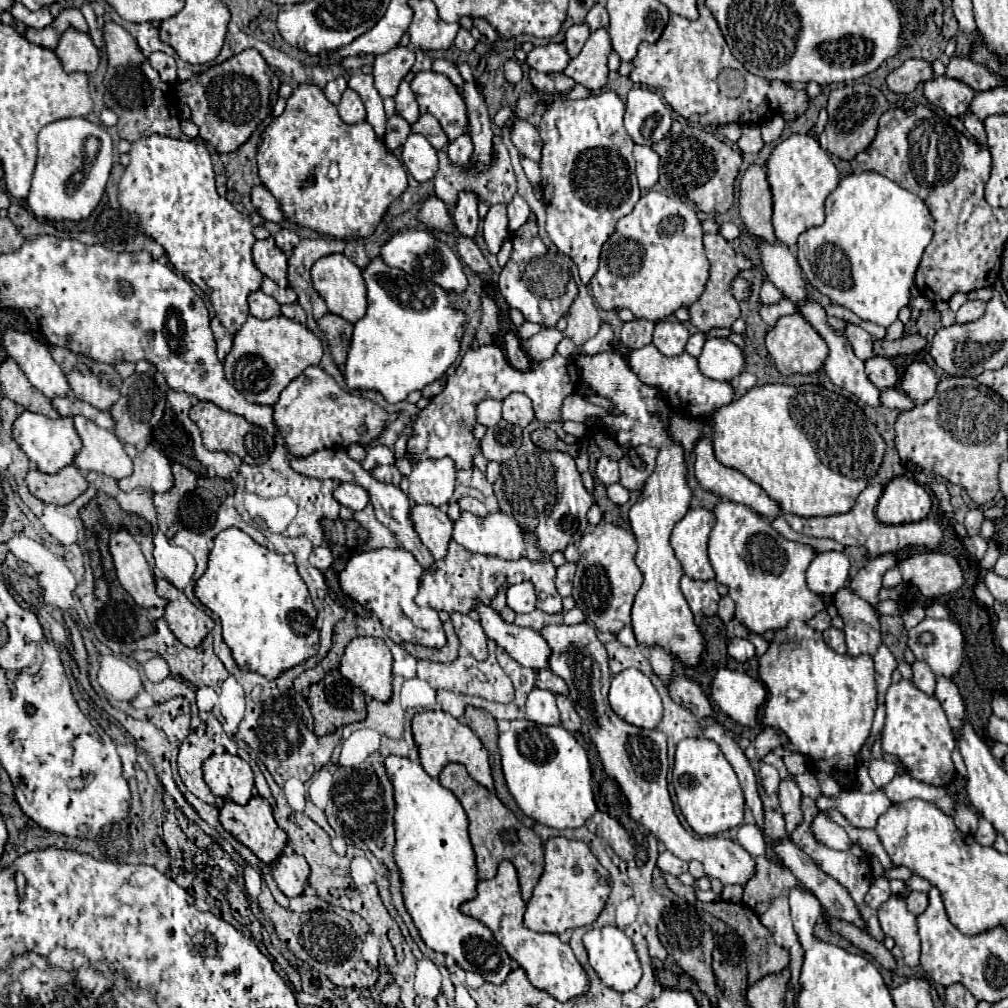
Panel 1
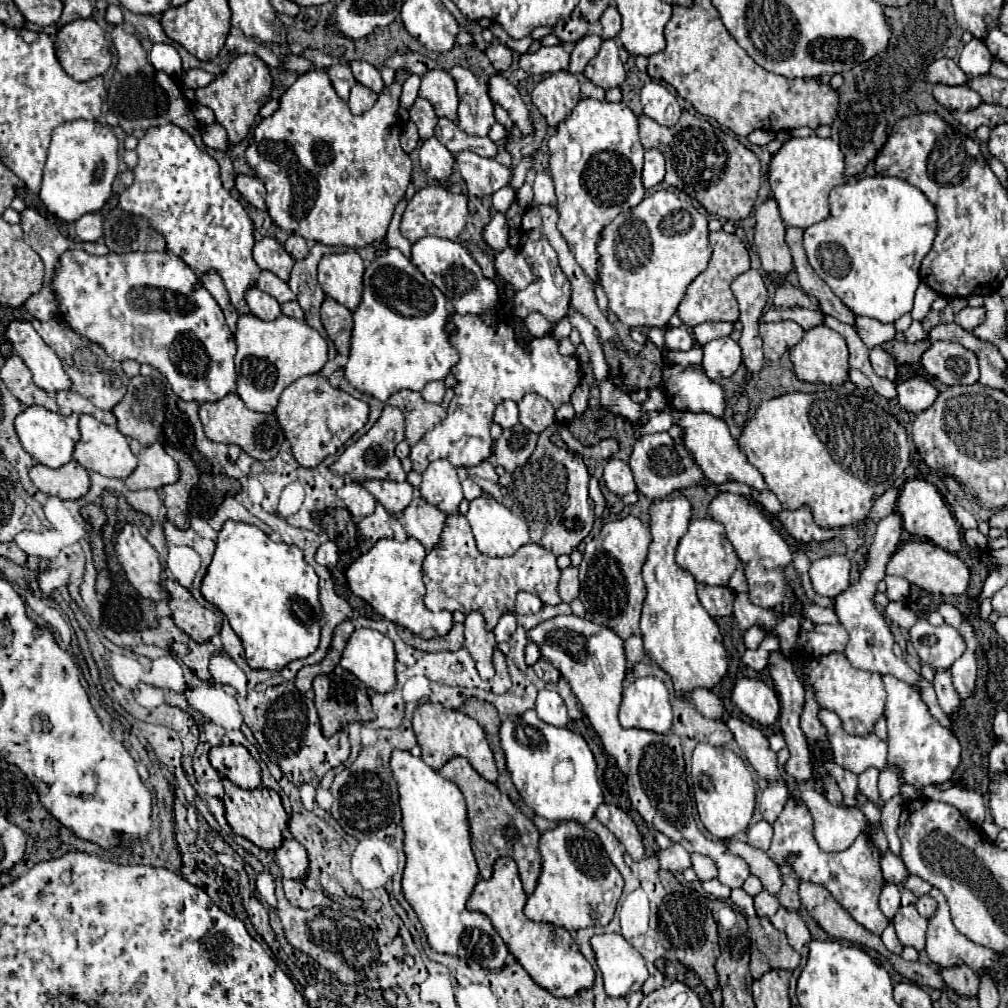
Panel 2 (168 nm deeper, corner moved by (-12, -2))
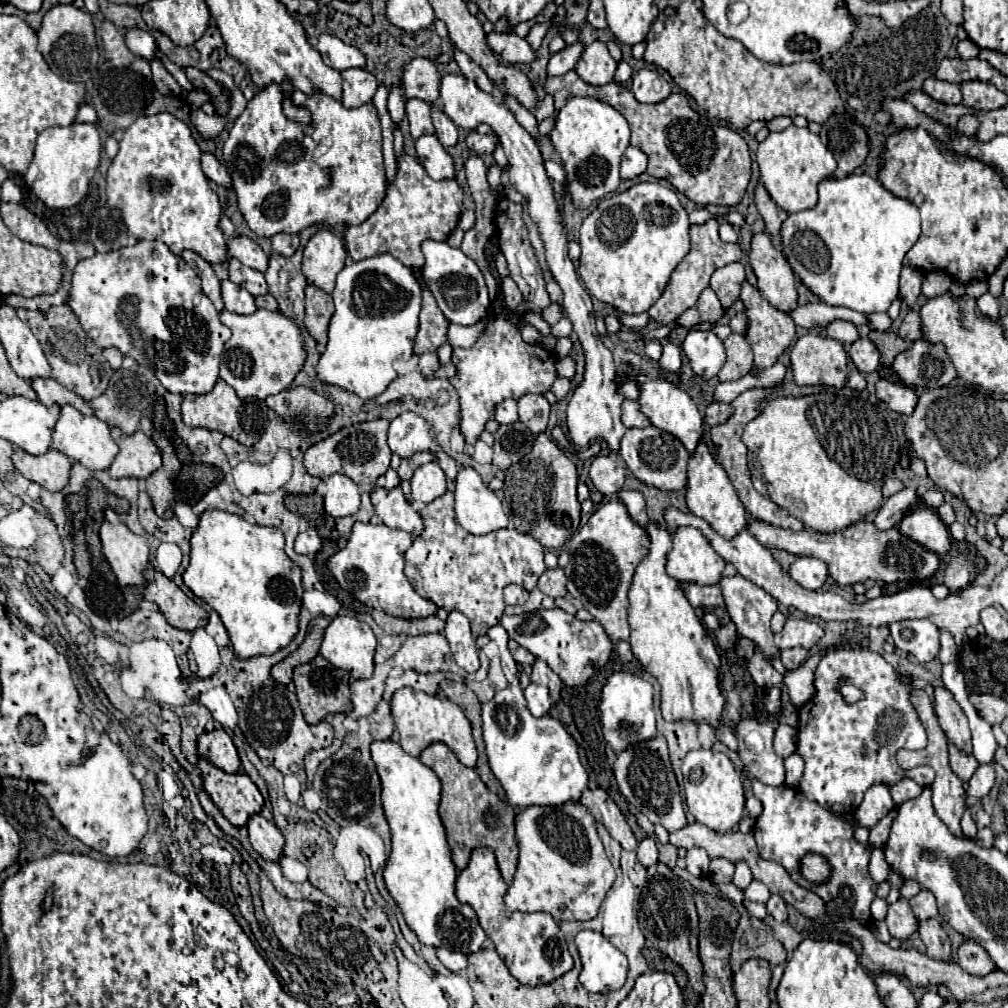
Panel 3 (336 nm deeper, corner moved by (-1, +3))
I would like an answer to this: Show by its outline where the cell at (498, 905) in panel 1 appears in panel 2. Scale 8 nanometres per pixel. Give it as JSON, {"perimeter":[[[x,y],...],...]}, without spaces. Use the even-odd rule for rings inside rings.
{"perimeter":[[[499,858],[493,866],[493,876],[489,880],[479,880],[471,898],[467,900],[467,910],[477,910],[477,912],[483,912],[491,924],[495,926],[495,930],[499,932],[499,936],[505,940],[509,952],[515,956],[515,960],[529,972],[529,976],[545,990],[549,990],[553,996],[557,998],[571,998],[575,996],[577,992],[581,990],[587,990],[591,988],[591,984],[595,982],[595,972],[591,968],[591,964],[587,962],[587,958],[579,952],[579,946],[575,944],[575,940],[571,938],[571,934],[565,930],[565,928],[559,928],[559,926],[547,926],[547,924],[537,924],[537,922],[531,922],[525,914],[523,914],[523,908],[527,904],[527,894],[523,892],[523,884],[519,880],[519,870],[517,870],[517,864],[515,860],[511,858]]]}

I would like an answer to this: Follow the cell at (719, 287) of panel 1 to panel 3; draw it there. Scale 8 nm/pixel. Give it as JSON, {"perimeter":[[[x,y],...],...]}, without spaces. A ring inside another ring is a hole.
{"perimeter":[[[712,217],[710,221],[706,221],[704,225],[692,225],[690,227],[690,253],[678,263],[678,267],[672,271],[672,277],[664,289],[664,293],[660,295],[660,299],[648,309],[650,319],[654,319],[660,325],[668,325],[674,323],[682,311],[686,311],[688,307],[694,307],[700,293],[708,287],[710,283],[710,275],[728,265],[738,261],[742,255],[740,245],[738,243],[722,243],[718,237],[718,221]]]}

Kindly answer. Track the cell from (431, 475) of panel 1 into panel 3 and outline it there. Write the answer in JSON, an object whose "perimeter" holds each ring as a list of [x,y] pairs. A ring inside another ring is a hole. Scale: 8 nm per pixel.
{"perimeter":[[[436,461],[418,467],[410,483],[412,483],[412,501],[430,503],[446,493],[446,477]]]}

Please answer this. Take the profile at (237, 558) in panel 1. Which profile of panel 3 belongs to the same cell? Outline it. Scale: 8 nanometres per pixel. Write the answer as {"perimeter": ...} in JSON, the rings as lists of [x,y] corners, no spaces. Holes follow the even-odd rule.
{"perimeter":[[[204,511],[190,537],[190,565],[182,579],[220,615],[234,653],[242,659],[272,655],[286,647],[298,631],[302,575],[284,553],[284,535],[276,527],[252,525],[226,511]]]}

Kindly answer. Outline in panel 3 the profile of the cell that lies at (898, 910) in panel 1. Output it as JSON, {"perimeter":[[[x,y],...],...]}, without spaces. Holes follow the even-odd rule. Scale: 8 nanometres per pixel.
{"perimeter":[[[900,897],[896,903],[888,905],[886,925],[888,925],[890,935],[900,941],[908,939],[918,929],[918,921],[912,915],[912,909],[908,907],[908,901],[904,897]]]}

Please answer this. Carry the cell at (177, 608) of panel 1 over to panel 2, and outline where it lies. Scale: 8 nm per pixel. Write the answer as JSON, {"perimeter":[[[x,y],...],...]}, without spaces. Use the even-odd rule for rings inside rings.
{"perimeter":[[[165,580],[165,590],[171,594],[169,608],[173,612],[173,622],[195,642],[207,642],[221,630],[221,614],[201,606],[187,588],[177,580]]]}

